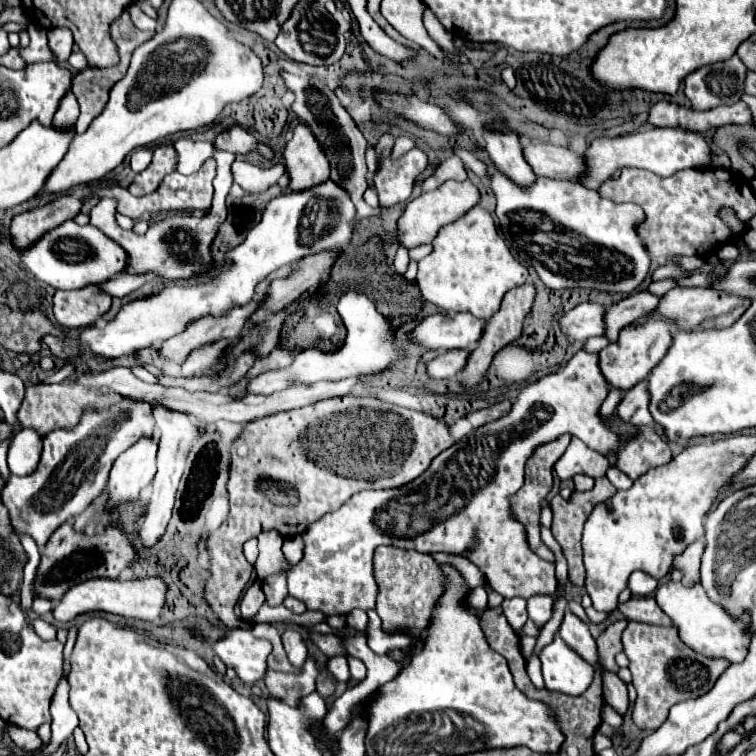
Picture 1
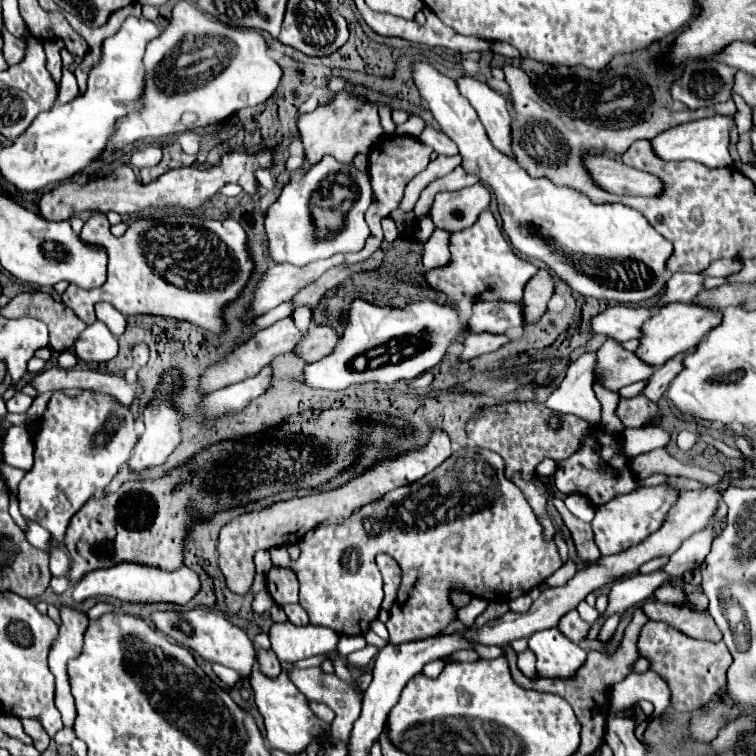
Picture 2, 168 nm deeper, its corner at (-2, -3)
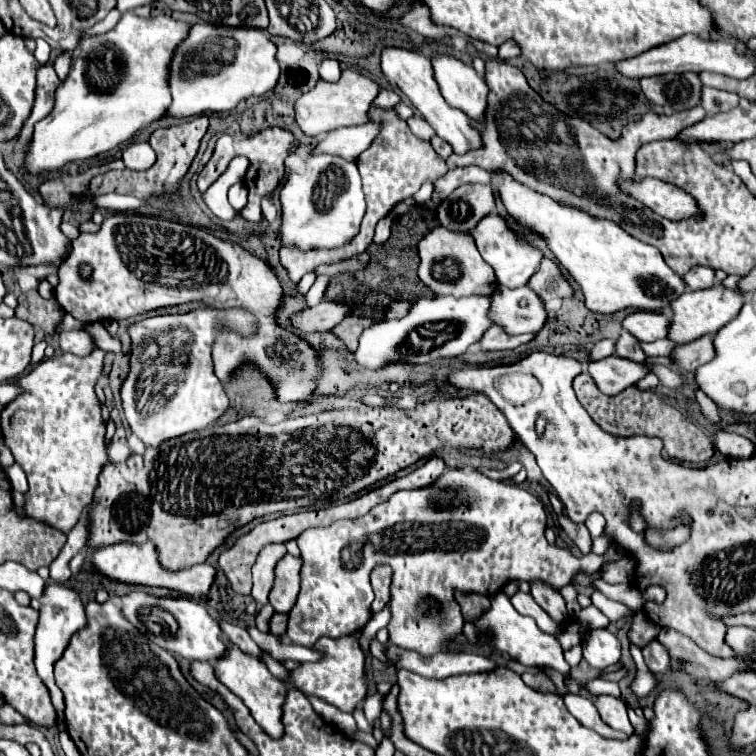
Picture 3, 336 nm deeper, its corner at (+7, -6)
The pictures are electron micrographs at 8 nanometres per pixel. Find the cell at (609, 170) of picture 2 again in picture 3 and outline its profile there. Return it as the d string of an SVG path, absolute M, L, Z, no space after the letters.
M643 179L635 183L621 183L621 187L631 197L639 199L651 211L655 211L657 215L669 221L681 221L681 219L691 219L701 215L699 203L677 185L659 179Z

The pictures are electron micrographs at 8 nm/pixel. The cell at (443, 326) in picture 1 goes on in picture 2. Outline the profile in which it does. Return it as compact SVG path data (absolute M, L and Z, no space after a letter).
M478 302L472 306L472 316L466 328L470 334L494 332L494 334L508 334L510 338L520 338L524 328L522 304Z

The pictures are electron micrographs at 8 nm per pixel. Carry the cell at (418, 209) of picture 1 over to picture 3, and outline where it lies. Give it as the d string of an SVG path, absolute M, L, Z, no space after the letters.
M461 185L437 209L443 227L451 231L469 231L485 215L495 211L497 193L491 185Z

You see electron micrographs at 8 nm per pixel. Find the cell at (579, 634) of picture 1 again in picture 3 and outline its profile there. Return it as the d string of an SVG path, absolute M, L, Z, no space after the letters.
M533 581L531 585L531 595L535 597L535 601L559 623L563 623L567 619L567 609L565 609L565 599L561 597L561 593L553 587L549 587L549 583L543 581Z

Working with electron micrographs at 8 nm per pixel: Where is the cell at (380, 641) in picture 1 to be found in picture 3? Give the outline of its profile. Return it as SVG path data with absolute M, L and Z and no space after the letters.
M225 643L225 655L221 655L221 659L217 659L213 663L215 667L215 675L217 679L237 697L241 697L241 701L247 705L247 709L251 711L251 715L255 717L255 721L263 727L263 731L275 739L279 739L283 735L283 723L281 723L281 705L285 702L285 697L289 691L288 686L279 679L275 679L265 667L265 663L258 658L239 651L237 645L233 643Z

